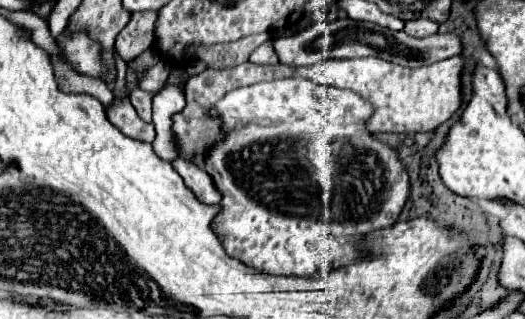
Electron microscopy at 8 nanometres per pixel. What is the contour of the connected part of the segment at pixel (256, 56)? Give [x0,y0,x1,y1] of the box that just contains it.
[249,42,277,64]

